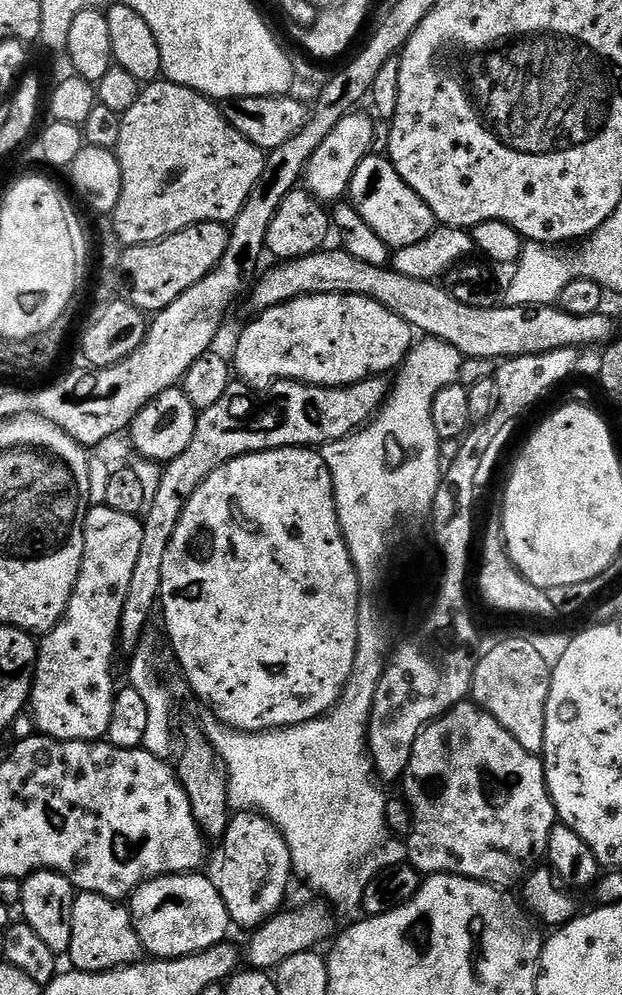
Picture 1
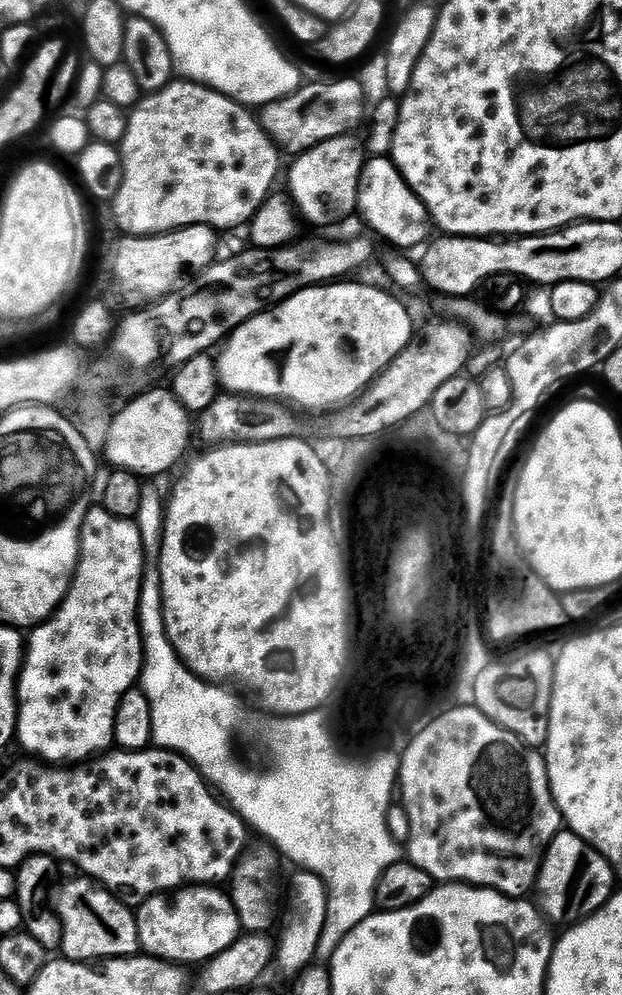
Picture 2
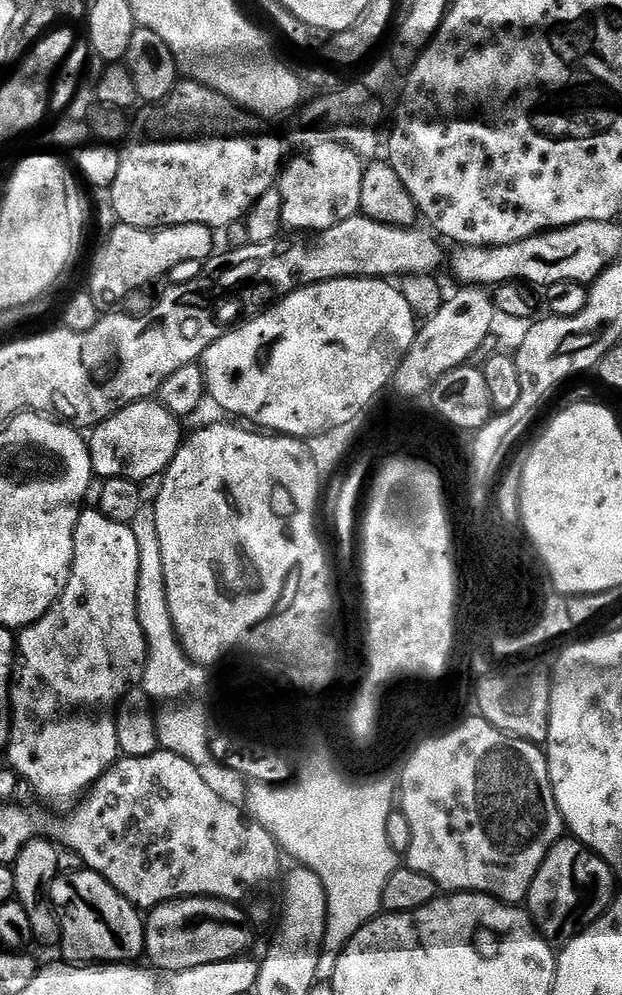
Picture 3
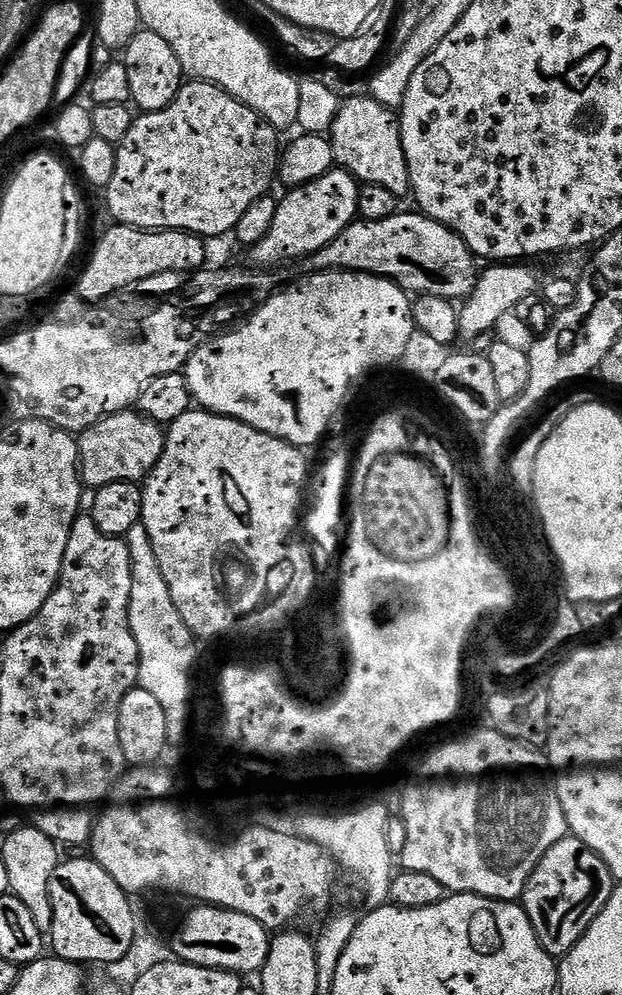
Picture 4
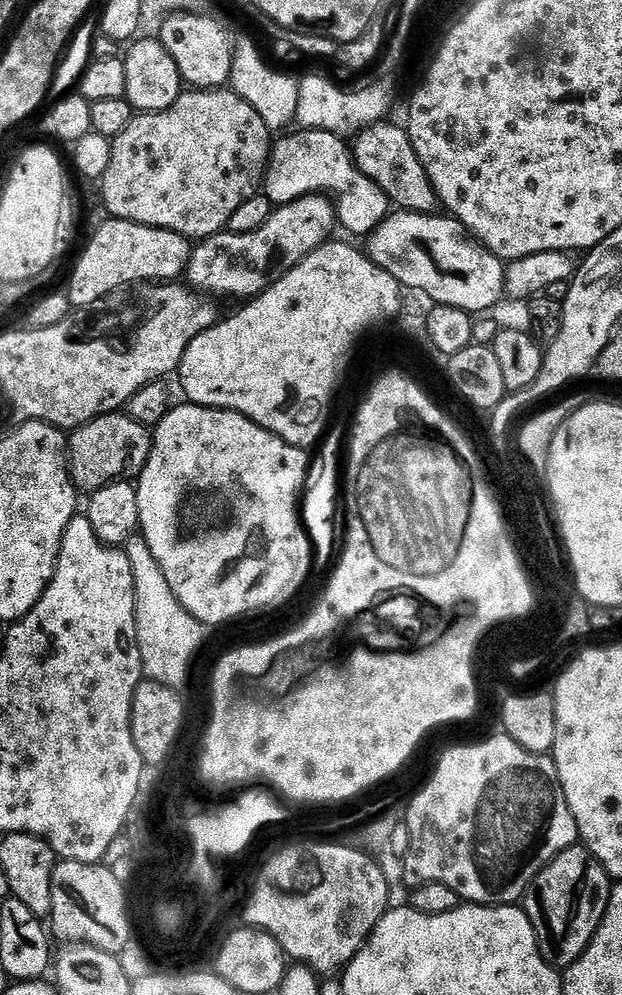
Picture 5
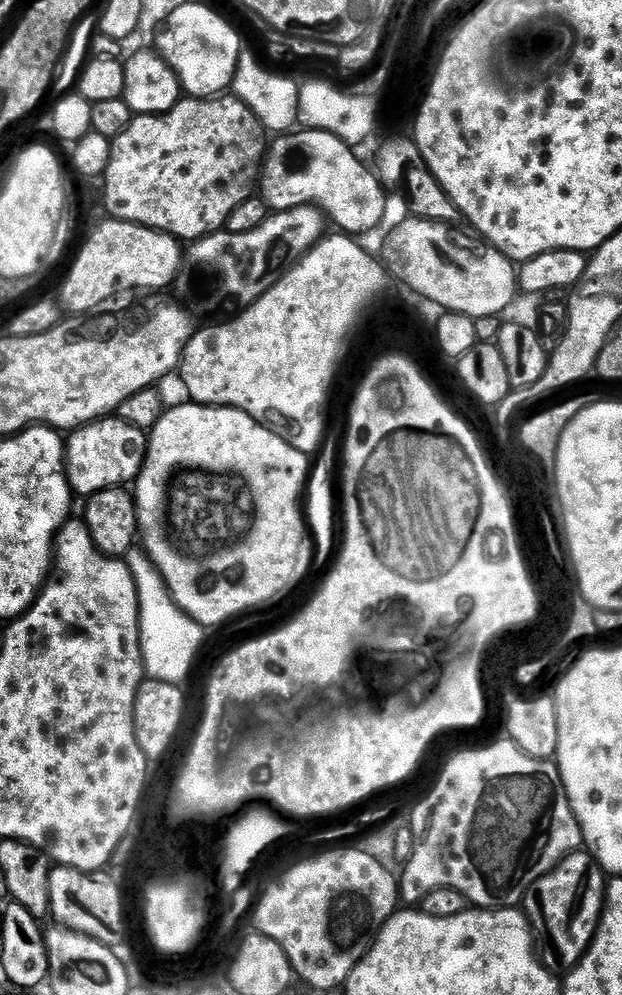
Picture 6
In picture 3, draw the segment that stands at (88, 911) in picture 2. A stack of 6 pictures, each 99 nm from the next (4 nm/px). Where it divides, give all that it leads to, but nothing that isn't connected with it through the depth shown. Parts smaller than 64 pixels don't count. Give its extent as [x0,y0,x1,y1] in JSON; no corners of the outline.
[50,870,145,964]

